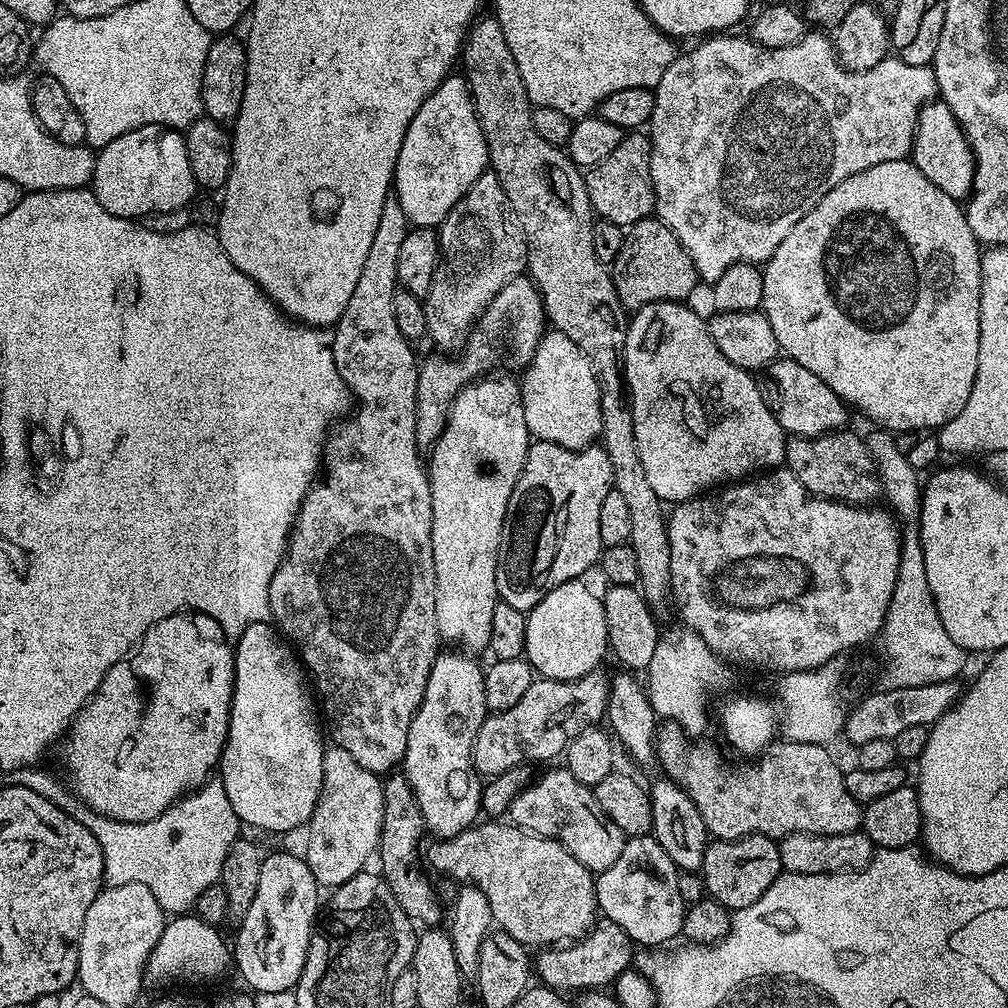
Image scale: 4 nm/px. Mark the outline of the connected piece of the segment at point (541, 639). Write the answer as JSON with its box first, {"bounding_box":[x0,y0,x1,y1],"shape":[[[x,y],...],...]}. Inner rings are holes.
{"bounding_box":[524,579,610,680],"shape":[[[581,579],[562,582],[538,606],[527,613],[524,656],[546,680],[581,680],[595,673],[604,655],[609,655],[610,639],[604,601],[590,594]]]}

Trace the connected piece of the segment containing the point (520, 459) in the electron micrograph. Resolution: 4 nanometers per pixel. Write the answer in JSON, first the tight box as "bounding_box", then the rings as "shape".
{"bounding_box":[430,376,530,649],"shape":[[[488,376],[473,379],[465,383],[464,389],[457,394],[451,408],[448,410],[448,417],[444,422],[444,428],[440,431],[436,443],[431,445],[432,464],[430,460],[430,479],[432,481],[432,545],[434,546],[434,574],[436,575],[436,613],[438,614],[438,626],[441,637],[445,641],[462,640],[474,648],[487,649],[490,642],[490,621],[494,619],[494,606],[498,602],[496,595],[496,563],[498,562],[498,550],[502,538],[502,526],[506,518],[508,503],[512,497],[514,486],[524,470],[524,463],[528,458],[530,447],[530,433],[526,426],[524,417],[524,403],[522,402],[522,387],[519,379],[511,380],[508,376]]]}

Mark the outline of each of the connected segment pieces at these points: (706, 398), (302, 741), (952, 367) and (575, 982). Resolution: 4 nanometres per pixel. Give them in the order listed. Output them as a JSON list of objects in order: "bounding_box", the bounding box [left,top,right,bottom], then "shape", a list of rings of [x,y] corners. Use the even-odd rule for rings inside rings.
[{"bounding_box":[622,300,786,502],"shape":[[[659,300],[653,304],[647,304],[639,309],[631,317],[626,342],[624,343],[624,359],[622,361],[622,375],[626,385],[626,391],[632,405],[632,417],[634,418],[634,438],[638,442],[638,454],[642,458],[642,470],[646,470],[646,482],[650,482],[650,490],[661,502],[683,502],[707,493],[717,486],[727,485],[729,482],[740,482],[753,474],[763,473],[765,470],[775,469],[785,463],[784,449],[786,447],[786,433],[780,425],[777,413],[768,409],[760,388],[755,384],[753,373],[745,372],[744,369],[734,366],[726,354],[718,348],[705,317],[700,317],[689,305],[674,300]]]},{"bounding_box":[218,622,326,832],"shape":[[[268,622],[251,624],[235,641],[234,655],[236,681],[232,687],[228,737],[220,756],[218,778],[224,783],[226,798],[230,798],[230,806],[234,806],[234,814],[238,814],[241,825],[253,824],[264,832],[303,829],[316,815],[316,805],[321,802],[321,793],[325,790],[326,751],[326,743],[320,737],[320,724],[316,721],[318,700],[310,691],[306,669],[293,645]]]},{"bounding_box":[762,159,981,433],"shape":[[[911,159],[894,162],[878,162],[878,166],[870,166],[834,186],[830,194],[810,210],[782,238],[778,250],[763,265],[764,285],[762,311],[774,330],[774,338],[780,344],[780,352],[785,357],[818,374],[830,390],[849,405],[858,404],[868,416],[873,416],[880,424],[892,428],[893,433],[902,430],[938,430],[950,418],[966,406],[966,398],[970,398],[970,390],[974,386],[974,378],[978,374],[978,334],[980,333],[980,257],[981,245],[970,230],[968,213],[961,201],[950,194],[938,190],[922,170],[913,164]]]},{"bounding_box":[534,923,634,990],"shape":[[[601,923],[593,927],[587,934],[579,937],[575,942],[565,943],[563,946],[548,946],[534,956],[534,972],[540,975],[539,983],[543,987],[553,990],[564,988],[600,988],[603,984],[611,985],[623,972],[629,971],[634,945],[629,936],[617,924]]]}]

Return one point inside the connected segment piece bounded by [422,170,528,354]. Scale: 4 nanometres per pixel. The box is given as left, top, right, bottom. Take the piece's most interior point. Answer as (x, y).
(481, 249)

